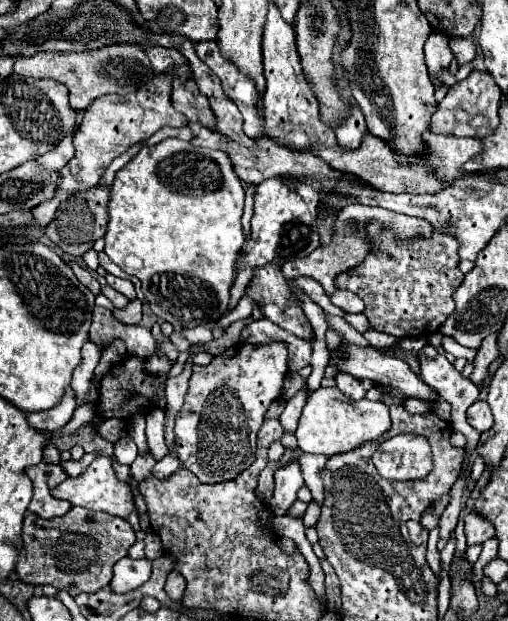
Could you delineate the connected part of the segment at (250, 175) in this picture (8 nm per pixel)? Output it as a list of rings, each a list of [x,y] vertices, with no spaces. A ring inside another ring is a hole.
[[[190,124],[190,130],[194,132],[194,138],[190,140],[194,146],[204,146],[204,148],[214,148],[214,150],[226,152],[230,156],[232,164],[234,164],[234,170],[236,170],[238,178],[244,184],[250,184],[250,182],[260,184],[260,182],[264,182],[264,180],[268,180],[272,176],[278,176],[278,174],[288,174],[288,176],[292,176],[292,174],[294,176],[320,176],[322,180],[330,178],[330,182],[324,182],[324,192],[320,196],[320,202],[324,202],[324,194],[330,192],[330,190],[334,190],[336,188],[336,180],[342,176],[342,172],[332,170],[322,158],[318,158],[314,154],[310,154],[310,152],[306,152],[306,154],[292,152],[292,150],[286,150],[286,146],[278,146],[278,142],[270,142],[266,138],[258,138],[256,140],[258,142],[258,150],[246,150],[242,144],[226,140],[224,136],[214,134],[214,132],[210,132],[208,128],[204,128],[200,124]]]

